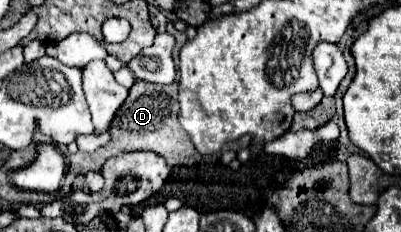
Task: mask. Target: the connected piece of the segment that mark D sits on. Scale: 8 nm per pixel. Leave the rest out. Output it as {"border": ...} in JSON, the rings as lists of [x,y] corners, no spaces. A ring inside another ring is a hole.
{"border":[[[136,81],[130,89],[128,99],[124,101],[124,105],[120,107],[120,111],[116,113],[116,117],[110,125],[110,135],[112,135],[110,143],[106,143],[104,147],[100,147],[92,155],[86,155],[82,151],[78,151],[76,155],[68,155],[66,179],[80,175],[80,173],[88,173],[88,171],[100,171],[108,157],[114,157],[114,155],[124,153],[124,151],[154,151],[154,153],[162,155],[170,167],[194,165],[200,161],[208,161],[204,155],[200,155],[196,151],[192,139],[188,139],[188,133],[180,127],[178,111],[180,111],[180,107],[178,107],[178,83],[152,85],[146,81]]]}

